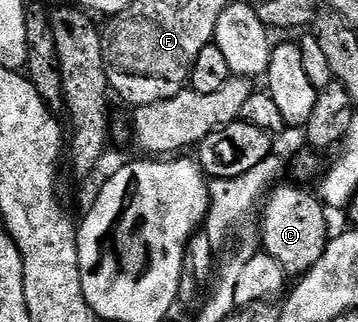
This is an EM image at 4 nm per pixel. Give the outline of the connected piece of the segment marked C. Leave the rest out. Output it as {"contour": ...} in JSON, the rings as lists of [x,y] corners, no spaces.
{"contour":[[[273,187],[263,201],[264,217],[260,220],[259,239],[266,255],[274,258],[278,266],[282,266],[285,277],[299,278],[316,265],[326,250],[330,239],[329,213],[325,205],[315,195],[312,197],[306,189],[280,187]]]}

